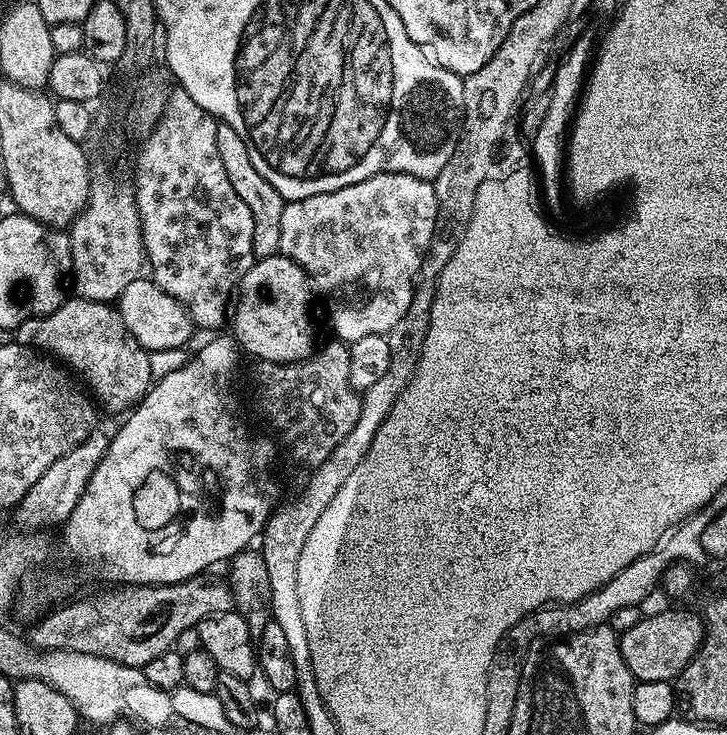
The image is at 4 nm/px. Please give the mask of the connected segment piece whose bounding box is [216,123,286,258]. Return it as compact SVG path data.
M217 123L218 158L222 158L222 166L226 170L226 178L230 178L230 186L238 193L238 198L250 206L250 218L254 218L254 254L257 258L275 256L280 252L282 242L282 210L285 206L284 197L254 170L254 162L250 162L250 153L246 151L246 142L238 138L238 133L231 126Z

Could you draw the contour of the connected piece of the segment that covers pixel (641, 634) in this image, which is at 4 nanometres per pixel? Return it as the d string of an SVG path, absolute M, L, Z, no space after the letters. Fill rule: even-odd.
M656 612L653 616L641 615L640 621L630 630L619 633L620 653L637 681L675 681L681 670L696 656L704 640L704 625L699 615L690 612Z

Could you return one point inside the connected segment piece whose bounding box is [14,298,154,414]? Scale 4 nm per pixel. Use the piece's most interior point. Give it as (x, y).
(89, 335)

